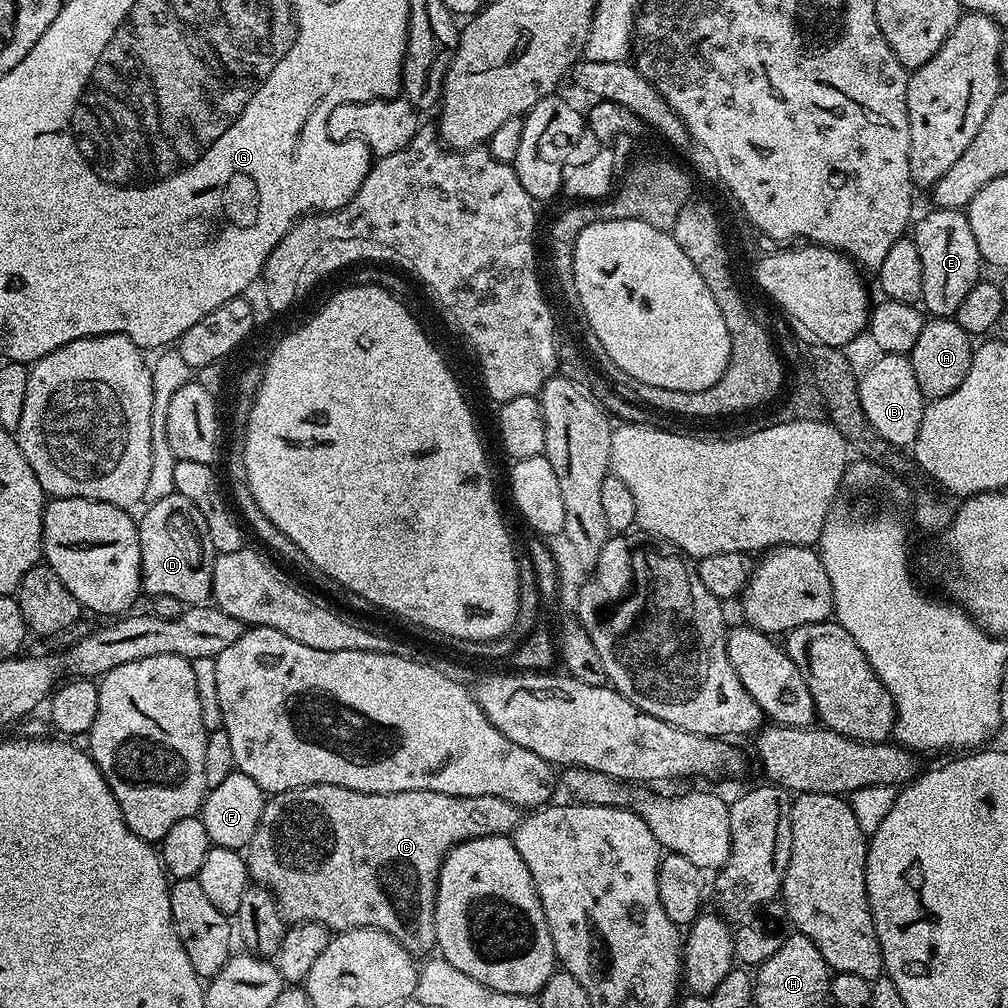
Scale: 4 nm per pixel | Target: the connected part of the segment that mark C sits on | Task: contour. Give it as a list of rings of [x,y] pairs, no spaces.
[[[311,784],[294,790],[277,792],[269,795],[264,802],[262,818],[254,830],[246,849],[248,875],[255,883],[268,888],[274,894],[276,905],[284,914],[285,921],[292,924],[320,924],[333,933],[346,932],[350,928],[377,928],[390,938],[394,938],[408,952],[433,951],[436,948],[436,927],[434,926],[434,906],[438,890],[438,874],[446,854],[455,844],[461,844],[483,836],[508,836],[518,826],[522,809],[514,802],[506,802],[506,798],[494,798],[490,794],[481,796],[451,796],[438,794],[430,790],[410,790],[409,792],[359,792],[346,786],[333,784]]]

